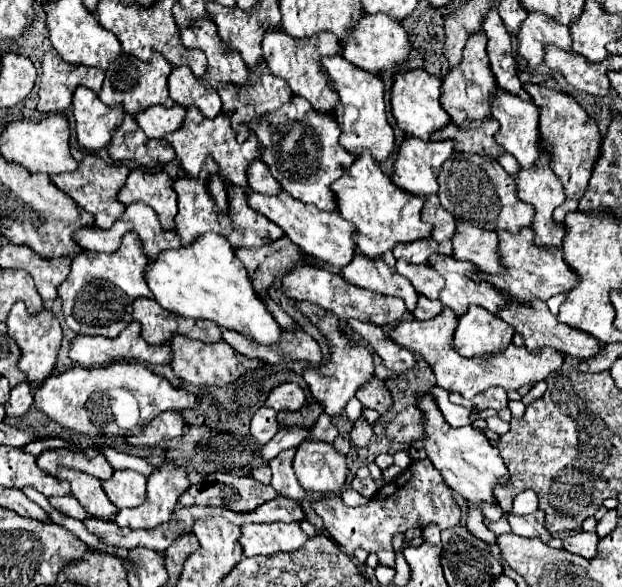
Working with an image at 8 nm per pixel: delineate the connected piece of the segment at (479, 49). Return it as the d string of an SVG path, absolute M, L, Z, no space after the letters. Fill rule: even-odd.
M474 31L468 37L468 45L464 45L460 65L452 67L448 75L442 79L442 107L450 115L456 125L462 125L466 119L488 119L490 117L490 99L496 93L496 81L490 71L488 55L486 55L486 35L482 31Z

